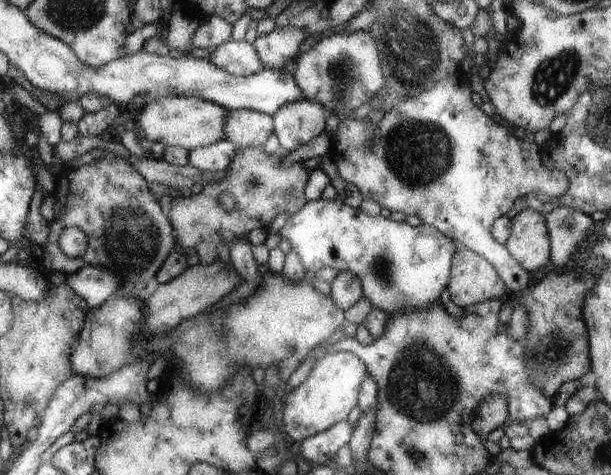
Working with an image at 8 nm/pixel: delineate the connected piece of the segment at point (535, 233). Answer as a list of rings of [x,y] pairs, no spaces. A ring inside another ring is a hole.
[[[525,209],[514,214],[510,234],[504,243],[509,255],[527,273],[541,269],[549,261],[549,242],[542,214]]]

